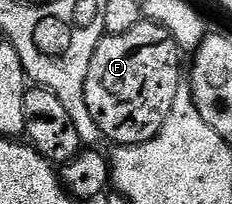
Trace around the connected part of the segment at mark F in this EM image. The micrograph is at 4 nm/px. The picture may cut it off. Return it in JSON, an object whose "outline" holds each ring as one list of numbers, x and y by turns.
{"outline":[[143,22,132,26,128,34,105,35,96,46,96,54,92,54,92,66,88,66,86,79,86,101,88,110,92,110,92,118,96,126,100,126,103,137,118,146,143,144,158,135,164,126,168,114,172,110,172,102,176,102,176,94,184,80,184,64,178,61,180,49,178,43,158,24]]}

